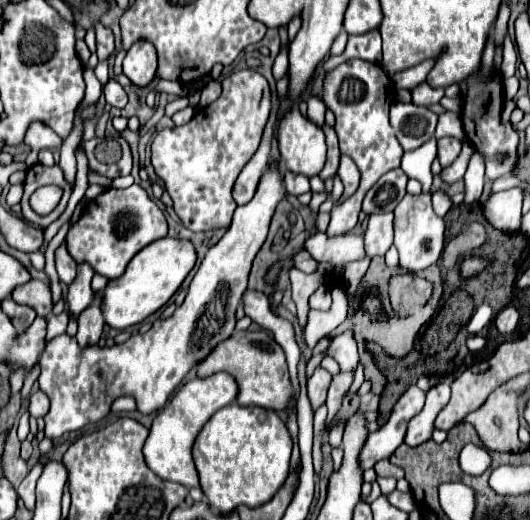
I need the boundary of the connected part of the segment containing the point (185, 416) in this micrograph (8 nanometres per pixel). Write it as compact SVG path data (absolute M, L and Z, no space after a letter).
M215 373L207 379L193 379L185 383L153 419L149 437L143 447L143 455L149 469L161 479L181 483L189 489L199 487L199 475L191 453L193 443L201 433L203 423L207 423L219 409L235 403L235 397L237 397L237 381L233 381L233 375L229 373Z

